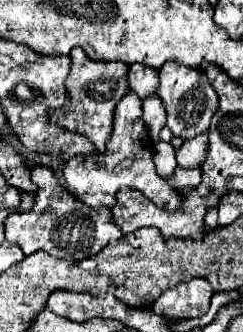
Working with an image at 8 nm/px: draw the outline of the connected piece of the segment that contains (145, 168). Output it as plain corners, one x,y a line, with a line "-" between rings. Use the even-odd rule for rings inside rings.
129,92
121,98
121,102
115,108
115,120
113,120
113,134
109,138
107,150
103,156
97,158
85,158
85,156
73,156
65,162
63,178
69,194
91,208
113,208
117,206
117,192
121,186
131,186
145,194
151,202
155,202
159,208
165,210
181,210
183,196
179,192
173,192
173,188
161,180
153,166
153,142
145,130
143,118
141,118
141,100
137,94

